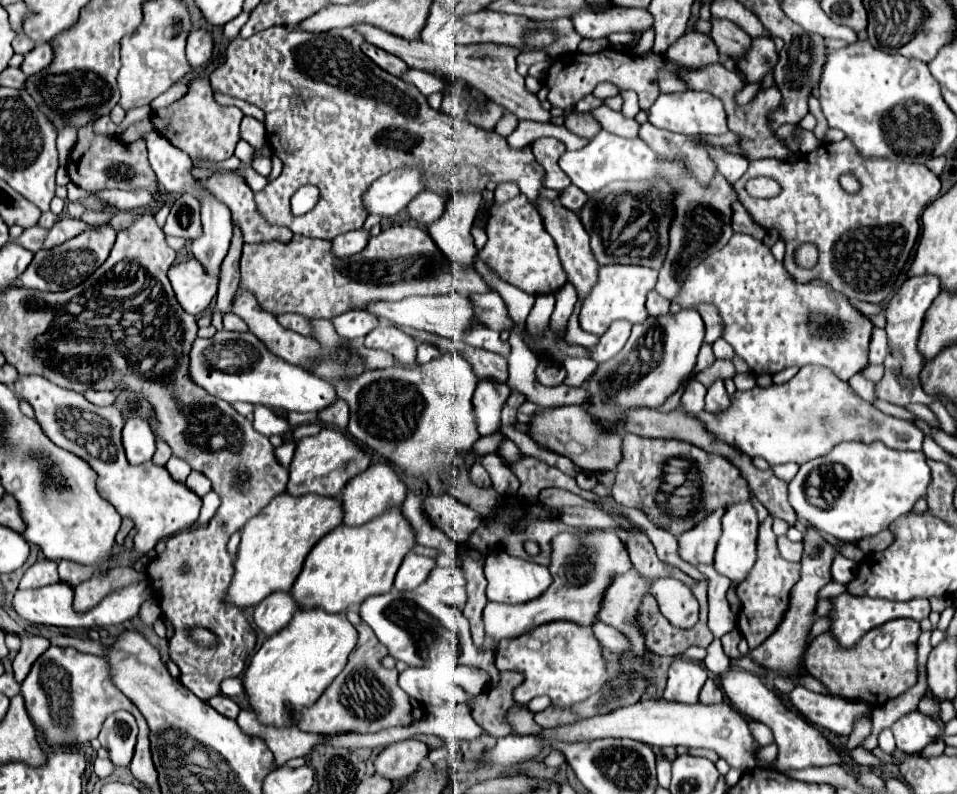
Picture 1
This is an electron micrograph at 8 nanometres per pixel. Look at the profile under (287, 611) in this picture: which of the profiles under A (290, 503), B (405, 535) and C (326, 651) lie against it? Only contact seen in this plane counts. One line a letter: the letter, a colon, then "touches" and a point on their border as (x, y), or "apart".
A: touches (271, 593)
B: touches (295, 598)
C: touches (286, 624)

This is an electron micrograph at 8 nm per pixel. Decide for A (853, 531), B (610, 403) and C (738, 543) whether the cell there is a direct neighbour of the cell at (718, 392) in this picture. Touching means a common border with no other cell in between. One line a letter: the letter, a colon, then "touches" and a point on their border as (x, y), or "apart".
A: apart
B: apart
C: apart

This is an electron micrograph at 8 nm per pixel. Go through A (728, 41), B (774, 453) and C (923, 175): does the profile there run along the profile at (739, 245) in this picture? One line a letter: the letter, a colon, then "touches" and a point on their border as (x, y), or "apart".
A: apart
B: touches (828, 369)
C: touches (813, 279)

